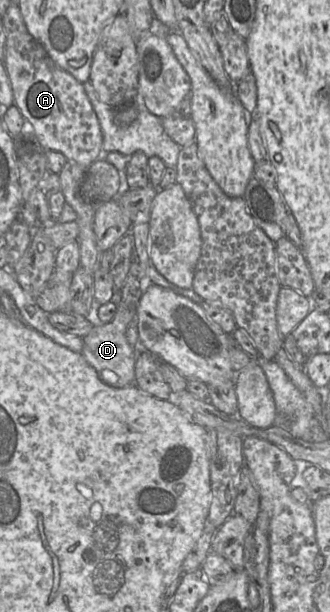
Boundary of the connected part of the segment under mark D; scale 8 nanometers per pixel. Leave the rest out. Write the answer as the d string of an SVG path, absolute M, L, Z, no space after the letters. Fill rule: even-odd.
M129 272L121 289L121 299L113 320L101 326L94 326L82 338L82 356L97 371L100 380L114 388L135 385L136 350L129 344L126 333L130 323L137 317L137 309L143 291L149 285L154 285L148 280L149 277L147 275L144 279L138 280Z

